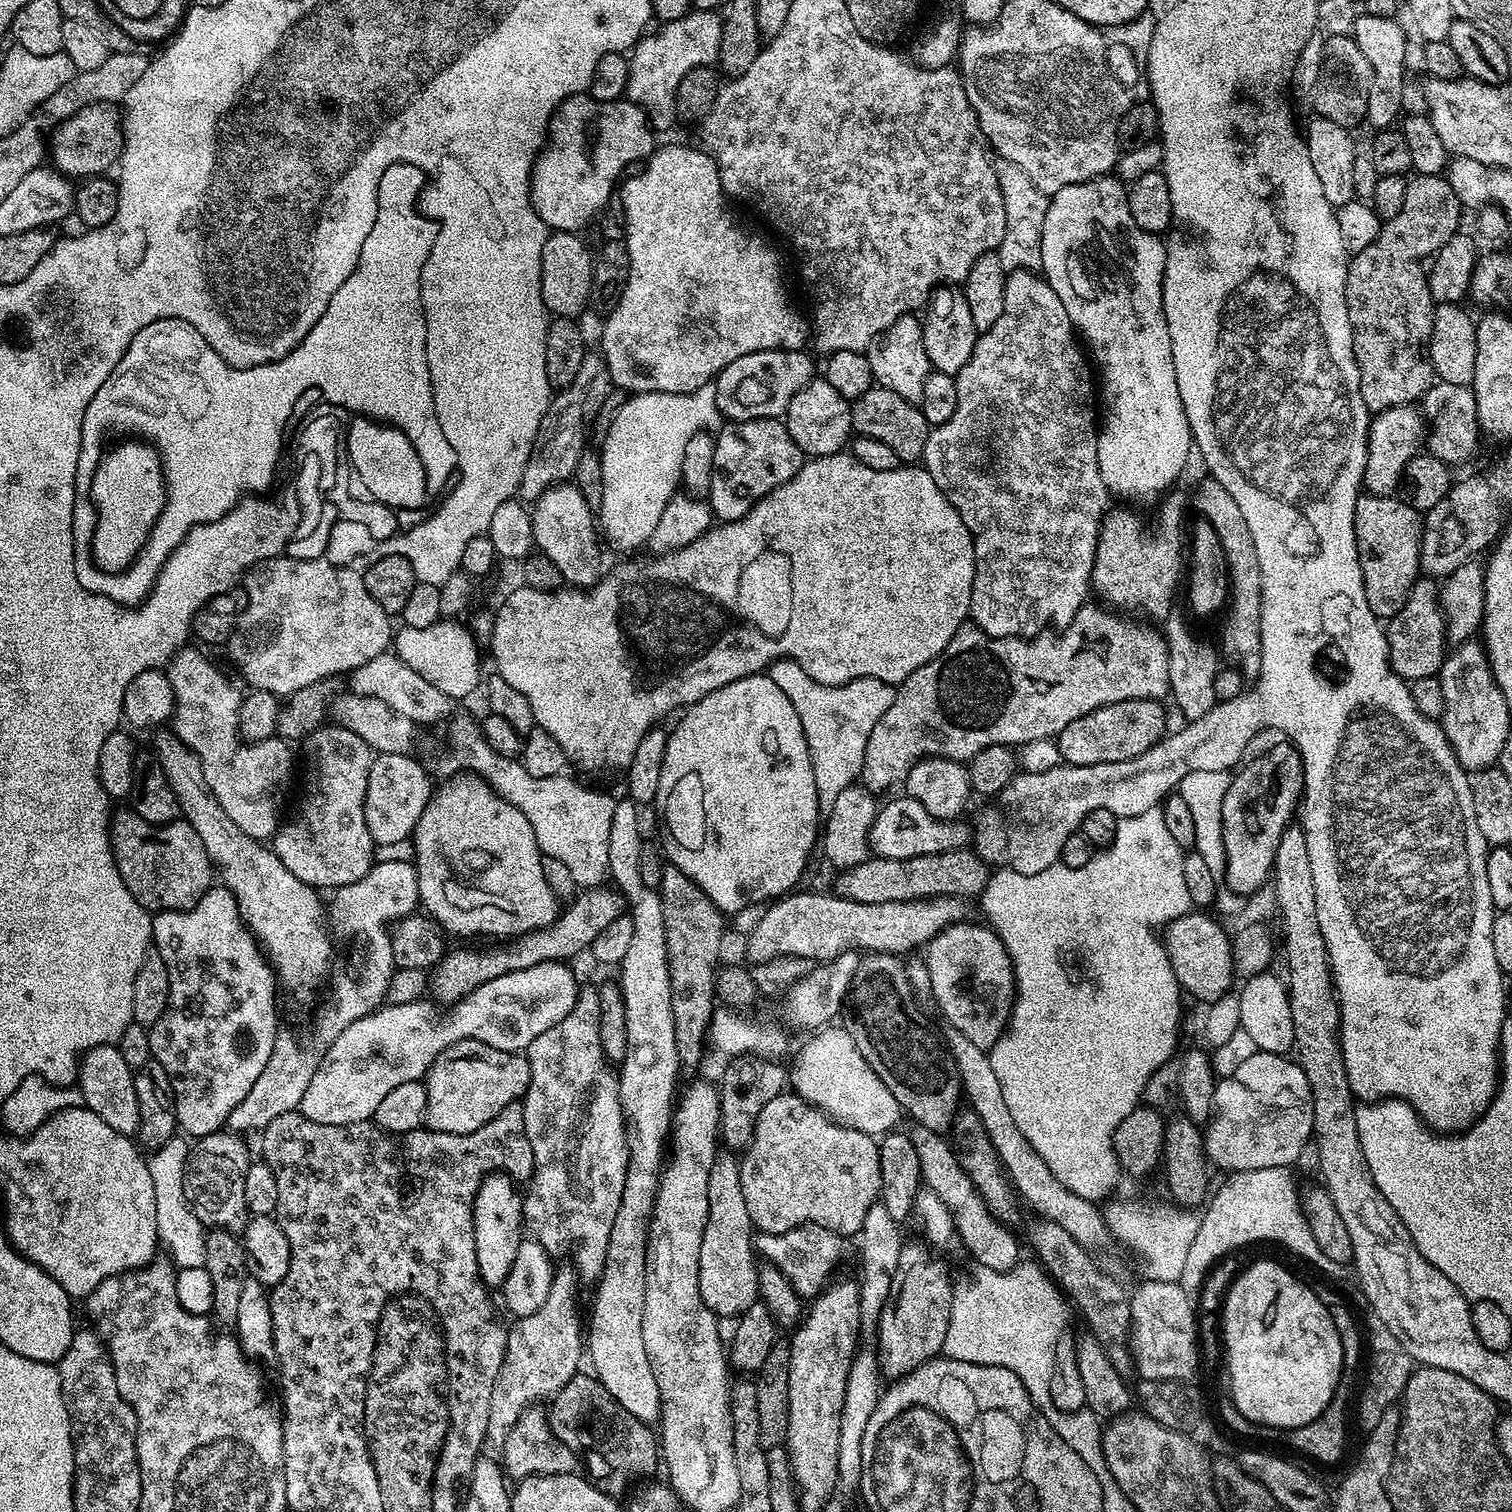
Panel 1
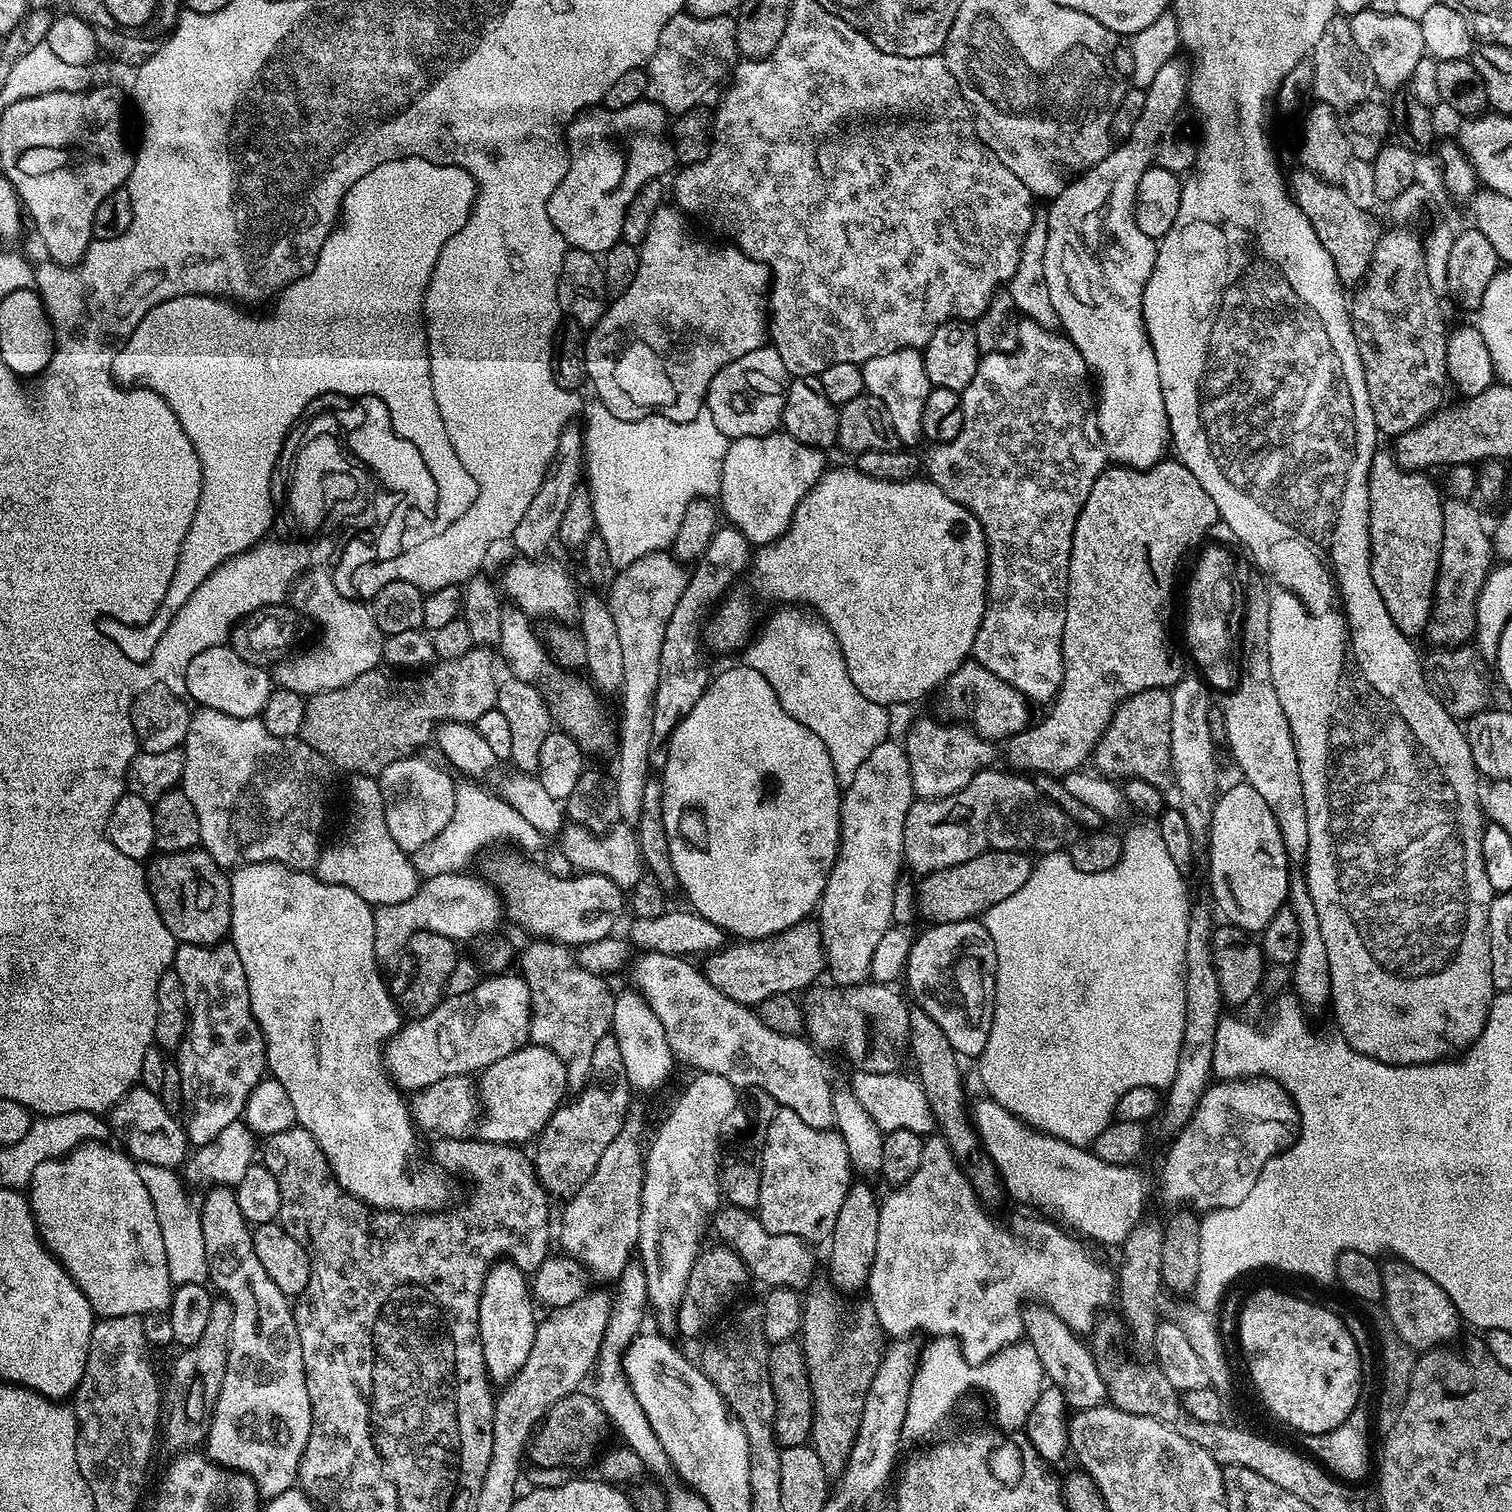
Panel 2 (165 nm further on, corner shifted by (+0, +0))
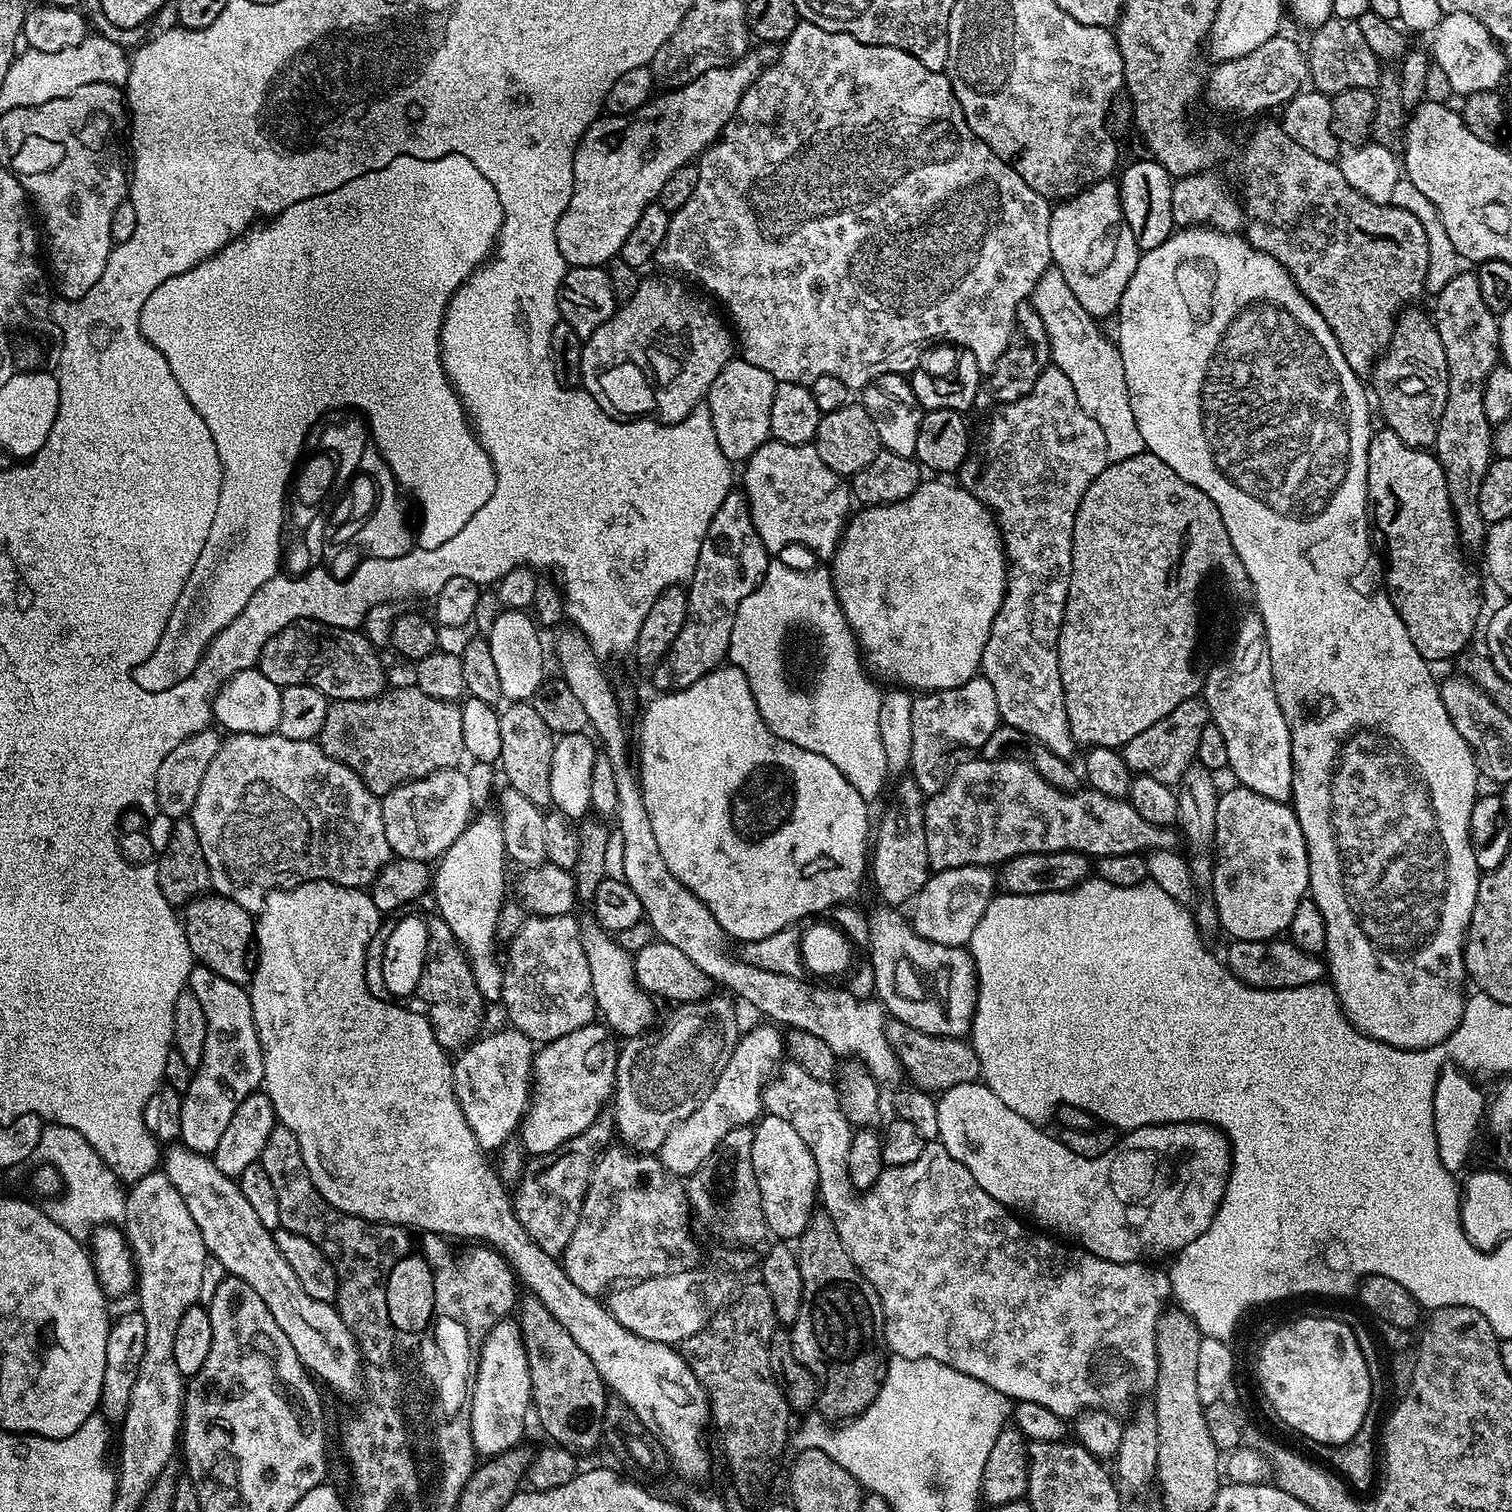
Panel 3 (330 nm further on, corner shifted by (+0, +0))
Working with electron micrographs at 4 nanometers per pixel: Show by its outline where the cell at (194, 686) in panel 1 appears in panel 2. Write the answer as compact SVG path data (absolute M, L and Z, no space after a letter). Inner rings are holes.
M203 706L197 707L191 713L189 732L185 736L182 751L184 753L182 791L186 794L186 798L190 798L194 814L198 814L200 842L204 851L210 854L210 858L214 858L214 862L218 862L225 870L232 870L243 864L283 864L284 867L293 870L315 869L322 851L320 831L323 830L324 819L328 816L328 780L324 777L326 761L322 758L322 754L315 752L307 742L299 738L279 740L277 736L270 734L270 730L266 730L263 719L254 716L234 718L230 714L222 714L218 710L210 710Z

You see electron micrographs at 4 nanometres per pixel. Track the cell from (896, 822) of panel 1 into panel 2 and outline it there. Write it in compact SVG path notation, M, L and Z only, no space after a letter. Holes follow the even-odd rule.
M985 770L972 779L961 791L952 796L944 796L940 800L913 799L910 810L906 814L906 826L902 830L904 843L903 863L908 864L919 874L946 870L950 866L958 866L962 862L970 862L970 858L978 858L983 852L1027 853L1028 848L1037 848L1037 853L1047 854L1067 849L1078 836L1078 826L1071 820L1059 803L1047 804L1040 797L1040 792L1031 784L1029 777L1017 774L1012 770L992 772Z

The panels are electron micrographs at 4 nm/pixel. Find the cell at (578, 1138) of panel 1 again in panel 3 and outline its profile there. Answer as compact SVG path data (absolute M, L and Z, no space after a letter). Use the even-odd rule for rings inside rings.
M529 915L507 945L508 965L505 963L502 968L502 1005L508 1011L507 1023L526 1034L533 1043L557 1040L597 1019L590 967L579 934L580 925L575 915Z

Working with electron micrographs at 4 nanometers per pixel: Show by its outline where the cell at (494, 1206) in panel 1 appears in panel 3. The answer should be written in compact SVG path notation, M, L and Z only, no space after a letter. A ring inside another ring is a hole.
M505 1318L496 1323L488 1337L480 1345L474 1379L470 1384L470 1434L474 1438L477 1453L484 1458L493 1458L517 1447L524 1436L524 1423L530 1420L532 1387L530 1366L520 1336L519 1323Z

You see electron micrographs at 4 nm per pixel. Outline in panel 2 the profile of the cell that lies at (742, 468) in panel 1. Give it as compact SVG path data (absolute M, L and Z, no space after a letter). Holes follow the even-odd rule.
M783 430L765 436L751 436L731 441L722 462L722 482L718 497L719 507L728 515L727 523L748 539L753 546L773 544L778 537L792 527L792 515L802 498L819 482L826 471L825 453L798 442Z

